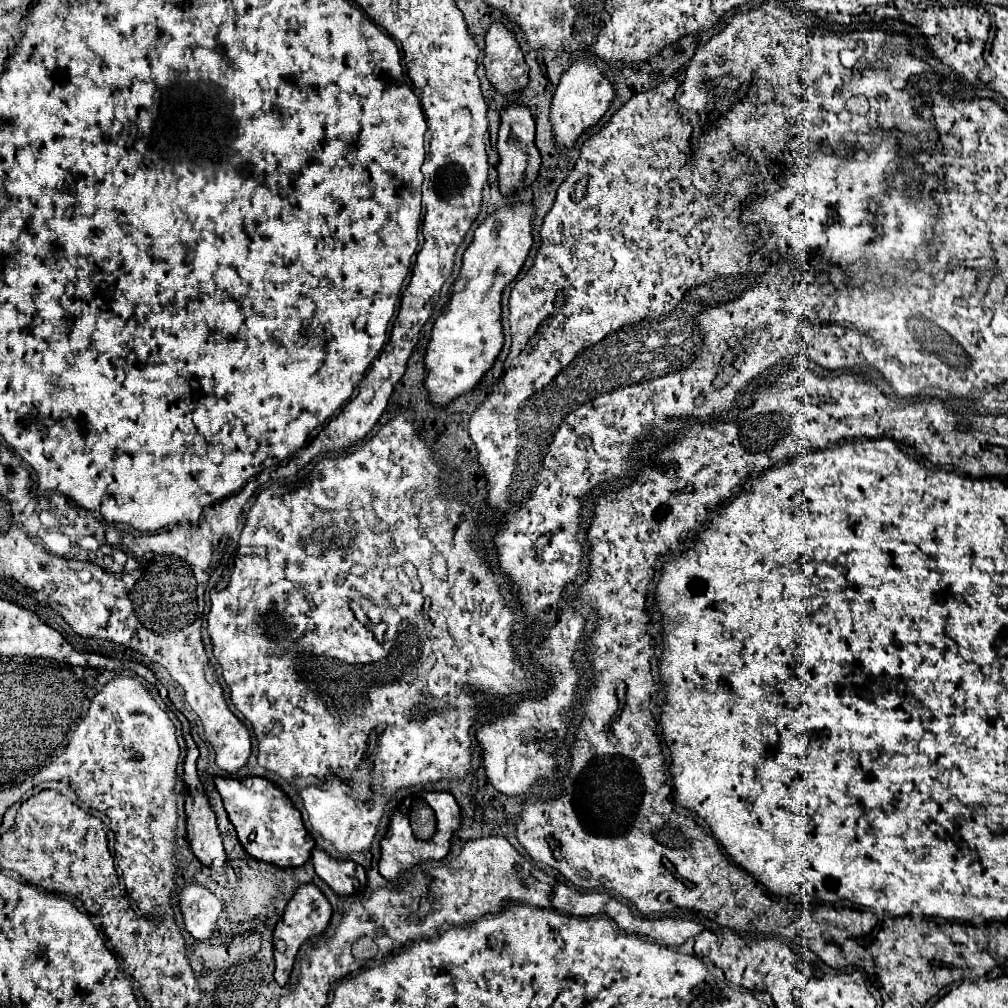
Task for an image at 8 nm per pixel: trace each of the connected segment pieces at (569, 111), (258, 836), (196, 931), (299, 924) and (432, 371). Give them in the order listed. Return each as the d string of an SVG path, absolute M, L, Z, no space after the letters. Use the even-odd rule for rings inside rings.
M578 60L570 66L568 72L562 74L562 80L554 92L552 108L550 108L550 122L552 122L552 134L556 144L564 148L572 148L574 142L590 130L594 124L600 122L604 112L608 110L610 102L614 98L614 88L608 78L602 76L600 68L590 60Z
M218 776L214 778L214 784L222 796L230 822L236 828L238 840L256 860L270 862L280 868L302 866L310 860L310 852L316 846L314 838L304 828L298 808L274 782L260 776L248 776L242 780Z
M184 884L178 894L178 906L186 930L196 940L206 940L212 936L214 924L222 912L222 902L200 884Z
M302 884L296 888L292 900L288 902L282 918L278 920L278 924L274 928L274 962L276 962L274 978L280 986L286 986L290 972L292 972L292 966L294 966L296 952L302 946L302 942L314 934L324 932L324 928L330 922L330 916L332 916L330 902L326 900L326 896L320 892L320 888L316 884Z
M516 204L488 216L474 232L474 240L464 252L462 270L452 286L444 314L434 322L424 354L424 388L432 404L448 406L454 398L470 392L494 366L502 350L504 334L500 324L500 300L504 288L518 276L532 246L532 204Z

